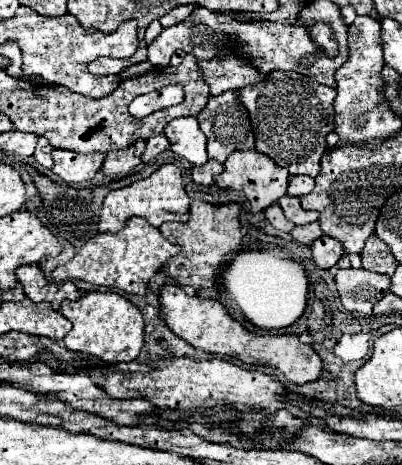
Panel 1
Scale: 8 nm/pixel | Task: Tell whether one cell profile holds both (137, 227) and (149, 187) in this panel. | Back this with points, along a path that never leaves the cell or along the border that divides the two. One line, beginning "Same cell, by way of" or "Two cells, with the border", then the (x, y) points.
Two cells, with the border (99, 233), (121, 232), (125, 228), (126, 222), (133, 217), (145, 218), (150, 223), (150, 226), (160, 229)

